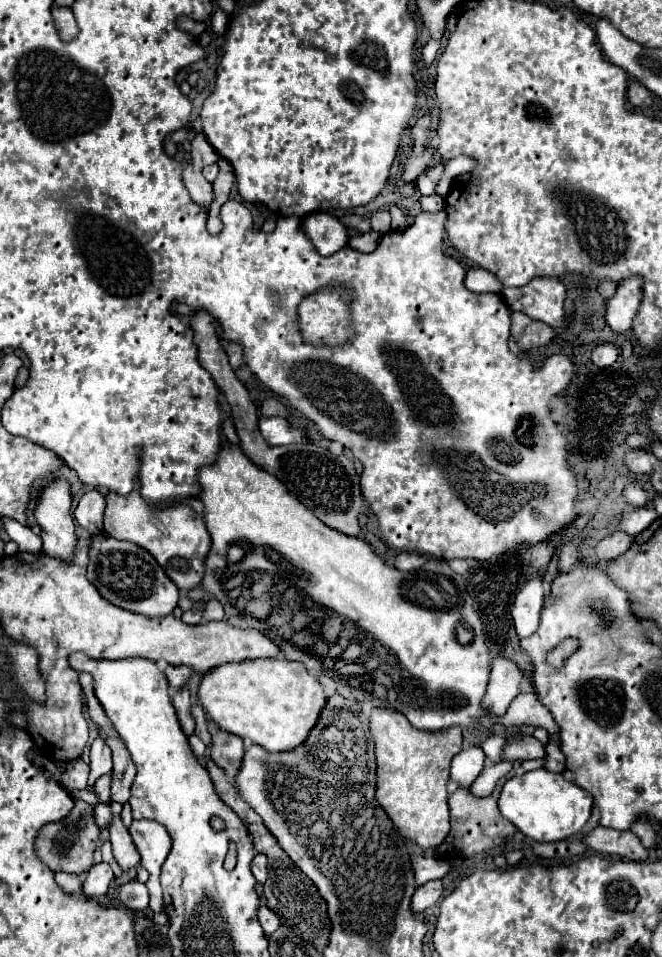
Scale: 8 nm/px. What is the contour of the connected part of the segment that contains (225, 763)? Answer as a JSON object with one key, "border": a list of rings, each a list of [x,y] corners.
{"border":[[[207,719],[207,729],[211,733],[211,759],[223,767],[229,777],[235,777],[245,753],[241,737],[221,731],[211,719]]]}

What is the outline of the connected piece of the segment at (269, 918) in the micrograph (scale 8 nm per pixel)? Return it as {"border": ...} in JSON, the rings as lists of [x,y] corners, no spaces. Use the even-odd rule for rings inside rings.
{"border":[[[261,905],[259,907],[259,923],[263,927],[263,933],[271,935],[279,927],[279,917],[267,905]]]}

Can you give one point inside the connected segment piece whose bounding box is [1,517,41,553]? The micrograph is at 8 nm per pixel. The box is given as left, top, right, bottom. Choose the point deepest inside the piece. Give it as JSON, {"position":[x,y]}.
{"position":[27,540]}

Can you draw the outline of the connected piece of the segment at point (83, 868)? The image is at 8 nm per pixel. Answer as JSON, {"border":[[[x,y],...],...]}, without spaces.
{"border":[[[75,801],[75,807],[67,819],[45,825],[35,839],[35,853],[51,871],[65,871],[75,875],[83,875],[91,869],[95,847],[97,847],[97,823],[93,817],[93,807],[83,801]]]}

